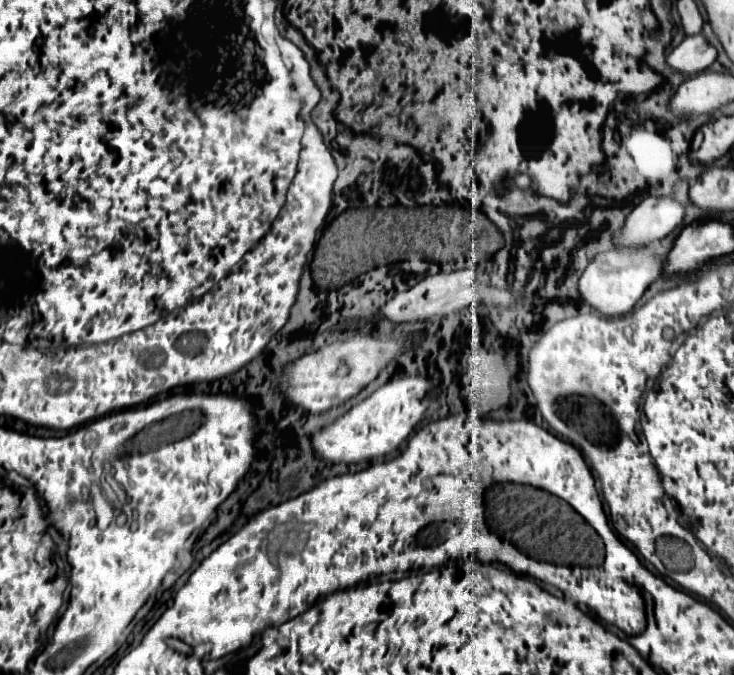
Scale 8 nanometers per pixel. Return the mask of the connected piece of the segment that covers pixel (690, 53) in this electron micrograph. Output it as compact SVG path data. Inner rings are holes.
M702 34L688 36L682 40L680 46L676 46L668 54L668 64L676 72L684 74L686 78L692 78L700 72L704 72L712 62L716 60L716 50L706 42Z

